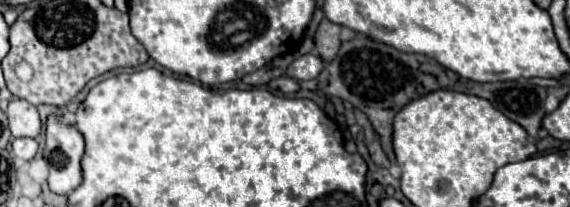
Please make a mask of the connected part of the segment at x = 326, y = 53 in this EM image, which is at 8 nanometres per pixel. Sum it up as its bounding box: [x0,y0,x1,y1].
[315,18,341,64]

